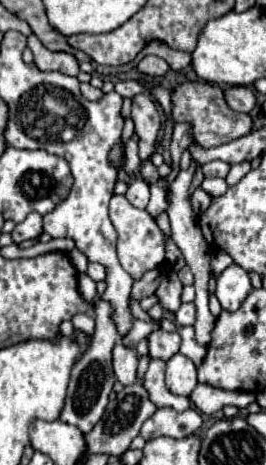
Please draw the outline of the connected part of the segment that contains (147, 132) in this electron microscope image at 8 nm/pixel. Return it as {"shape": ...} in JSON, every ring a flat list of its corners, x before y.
{"shape":[[135,95,133,97,133,111,131,119,135,121,135,133,139,135,138,155,141,161,147,161,153,153,153,145,161,127,159,111,155,107,155,101,147,95]]}

